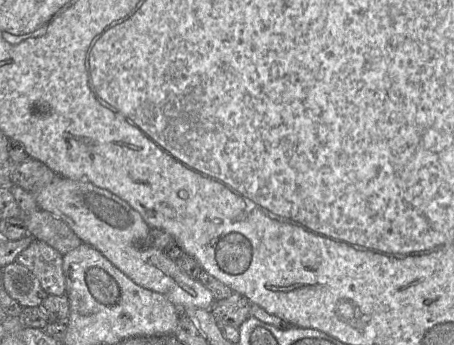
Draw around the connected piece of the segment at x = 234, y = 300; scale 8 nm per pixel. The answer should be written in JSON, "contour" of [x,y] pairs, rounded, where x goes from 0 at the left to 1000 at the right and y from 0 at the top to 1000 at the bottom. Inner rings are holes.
{"contour":[[[513,846],[498,867],[474,870],[460,899],[480,945],[526,951],[551,916],[553,881],[542,861]]]}

